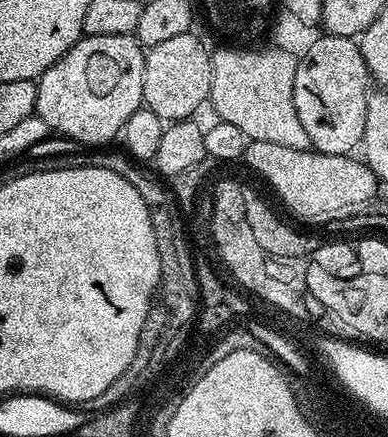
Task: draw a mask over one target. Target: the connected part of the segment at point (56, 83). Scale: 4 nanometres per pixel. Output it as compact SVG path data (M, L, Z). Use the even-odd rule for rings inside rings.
M134 34L127 35L95 35L94 37L82 36L81 40L73 44L66 53L51 67L47 67L47 71L36 80L37 83L37 111L36 116L43 119L43 123L47 123L47 127L54 134L62 133L65 137L70 137L73 141L78 141L81 147L101 147L104 141L109 141L112 137L116 138L121 132L121 128L127 123L127 119L131 119L131 115L136 109L142 108L143 102L143 67L145 66L146 50L138 43Z

